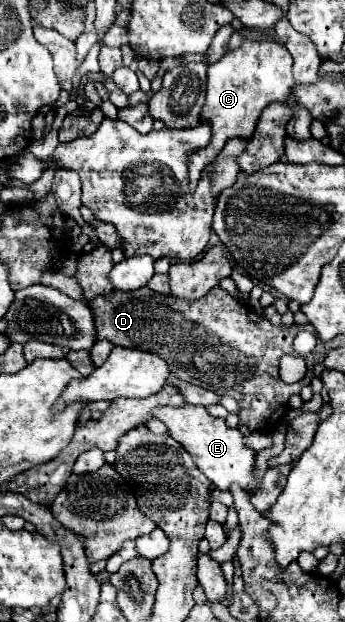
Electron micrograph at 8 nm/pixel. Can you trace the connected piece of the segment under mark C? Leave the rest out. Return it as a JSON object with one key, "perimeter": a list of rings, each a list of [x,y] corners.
{"perimeter":[[[244,40],[240,48],[230,50],[220,62],[210,64],[200,122],[210,122],[212,140],[204,150],[196,150],[196,154],[188,158],[190,186],[198,186],[200,174],[218,156],[228,138],[250,138],[260,112],[272,102],[284,102],[292,86],[292,56],[278,42]]]}

